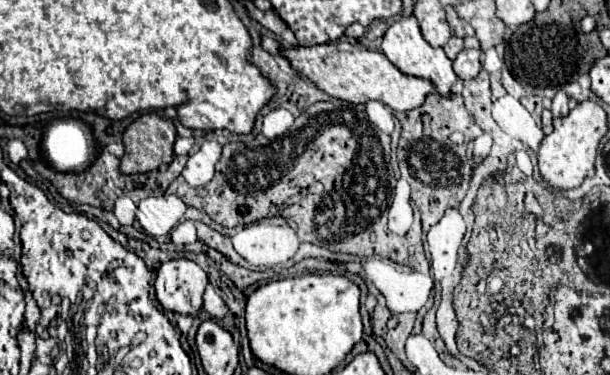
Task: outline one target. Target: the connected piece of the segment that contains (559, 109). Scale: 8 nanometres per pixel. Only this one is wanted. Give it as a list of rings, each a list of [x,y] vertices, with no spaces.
[[[563,90],[555,94],[555,98],[553,98],[553,106],[551,106],[551,112],[553,112],[555,118],[559,118],[559,116],[567,116],[567,114],[569,114],[569,106],[567,106],[567,102],[569,102],[569,96],[567,96]]]

